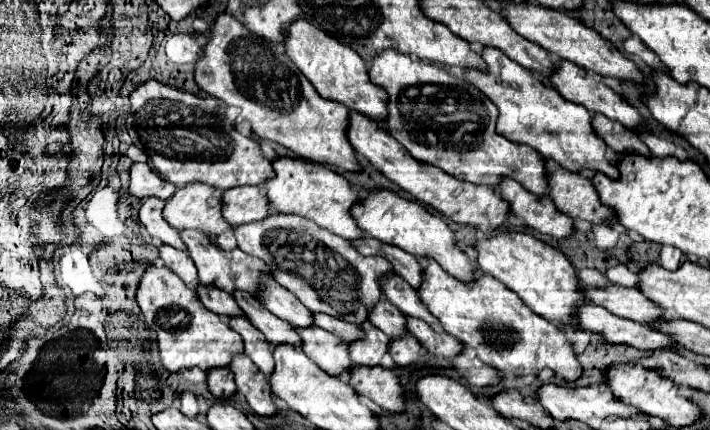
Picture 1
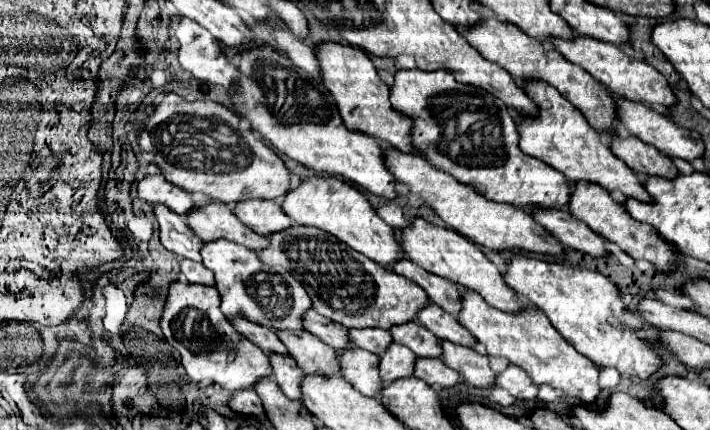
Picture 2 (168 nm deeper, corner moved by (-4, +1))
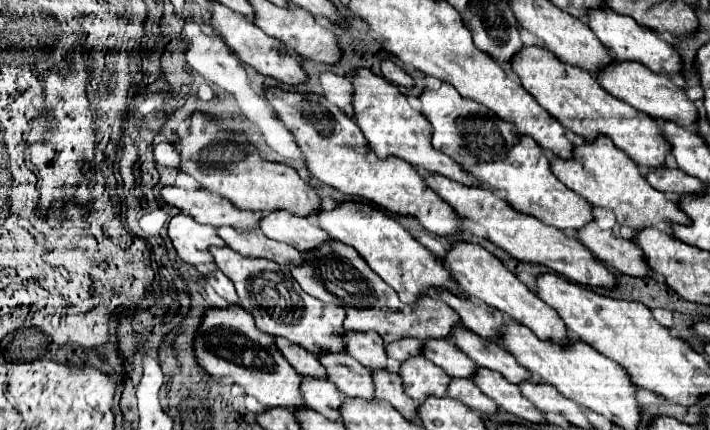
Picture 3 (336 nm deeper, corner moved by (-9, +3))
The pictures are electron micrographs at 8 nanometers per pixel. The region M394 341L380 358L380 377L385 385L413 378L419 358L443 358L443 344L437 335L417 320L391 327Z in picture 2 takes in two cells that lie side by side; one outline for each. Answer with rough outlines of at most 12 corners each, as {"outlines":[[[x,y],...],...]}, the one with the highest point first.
{"outlines":[[[417,320],[391,327],[418,358],[443,358],[441,339]],[[391,343],[380,358],[384,384],[413,378],[418,359]]]}

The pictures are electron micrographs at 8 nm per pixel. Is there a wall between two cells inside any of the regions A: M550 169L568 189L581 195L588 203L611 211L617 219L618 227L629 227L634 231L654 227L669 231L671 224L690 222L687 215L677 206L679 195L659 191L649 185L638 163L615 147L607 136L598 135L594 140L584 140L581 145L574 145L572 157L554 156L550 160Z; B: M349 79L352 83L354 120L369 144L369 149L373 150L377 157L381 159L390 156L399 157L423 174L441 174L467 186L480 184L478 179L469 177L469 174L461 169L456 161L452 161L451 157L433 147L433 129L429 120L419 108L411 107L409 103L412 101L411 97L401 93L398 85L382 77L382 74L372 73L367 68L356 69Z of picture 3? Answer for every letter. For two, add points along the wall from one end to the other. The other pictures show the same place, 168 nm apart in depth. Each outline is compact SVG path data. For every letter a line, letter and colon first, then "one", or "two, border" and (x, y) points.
A: one
B: one

